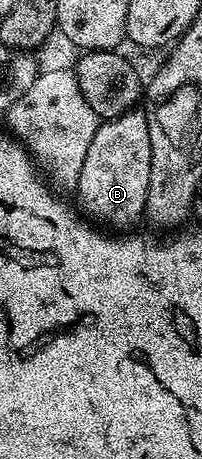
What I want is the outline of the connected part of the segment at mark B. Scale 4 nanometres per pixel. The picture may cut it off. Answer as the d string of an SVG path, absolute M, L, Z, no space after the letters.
M132 110L112 120L102 121L85 154L80 178L74 187L74 191L79 192L78 207L81 212L83 207L82 215L92 221L100 220L95 221L100 225L112 224L115 230L123 230L126 224L133 223L138 216L142 217L149 194L150 165L146 111Z

